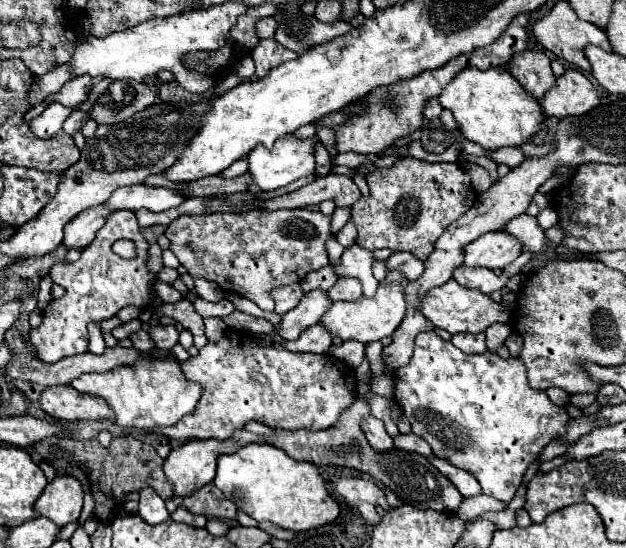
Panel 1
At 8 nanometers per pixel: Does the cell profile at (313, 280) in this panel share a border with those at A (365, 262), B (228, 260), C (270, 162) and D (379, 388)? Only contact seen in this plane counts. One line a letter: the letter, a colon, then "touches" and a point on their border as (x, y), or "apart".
A: touches (334, 272)
B: touches (314, 270)
C: apart
D: apart

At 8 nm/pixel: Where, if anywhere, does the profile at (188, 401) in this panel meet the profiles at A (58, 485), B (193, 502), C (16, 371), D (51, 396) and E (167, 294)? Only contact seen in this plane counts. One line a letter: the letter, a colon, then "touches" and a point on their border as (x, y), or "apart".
A: apart
B: apart
C: touches (106, 370)
D: touches (98, 396)
E: apart

